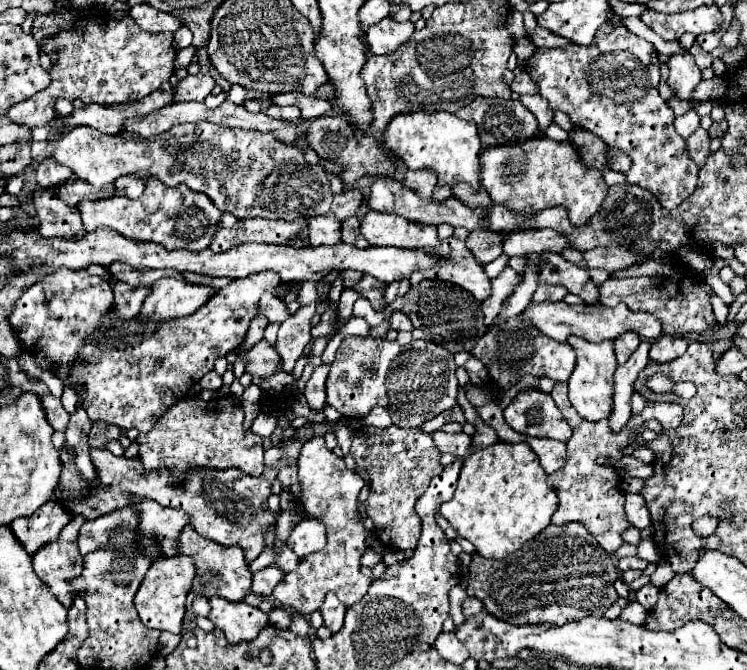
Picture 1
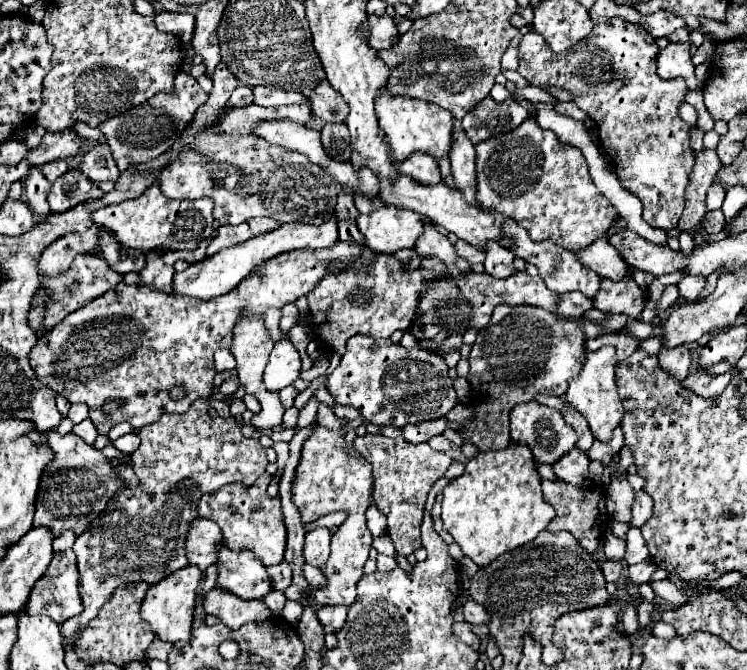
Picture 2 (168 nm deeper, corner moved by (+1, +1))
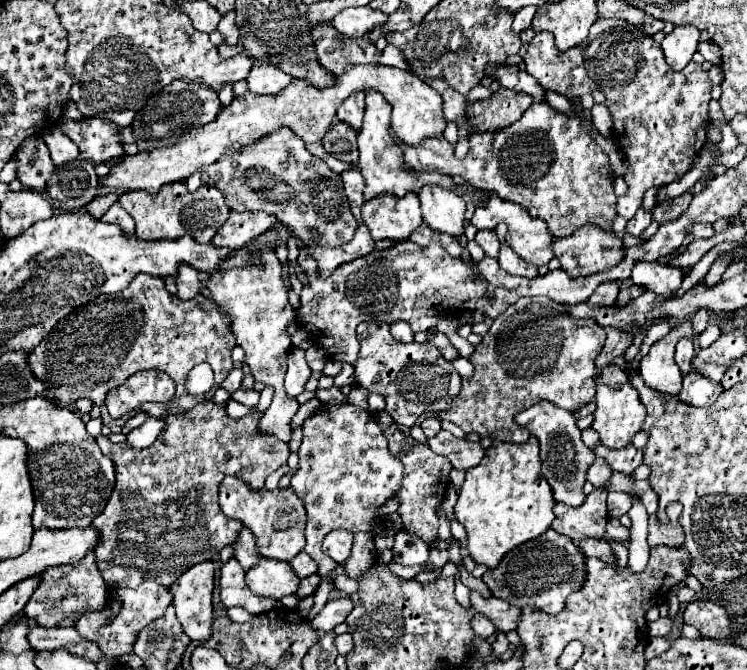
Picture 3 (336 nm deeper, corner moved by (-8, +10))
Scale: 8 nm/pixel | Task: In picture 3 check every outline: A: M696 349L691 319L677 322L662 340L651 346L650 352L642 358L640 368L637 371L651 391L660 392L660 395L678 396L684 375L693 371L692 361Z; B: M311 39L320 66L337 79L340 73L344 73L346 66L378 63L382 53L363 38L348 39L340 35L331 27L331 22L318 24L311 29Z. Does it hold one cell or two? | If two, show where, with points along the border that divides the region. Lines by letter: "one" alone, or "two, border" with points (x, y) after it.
A: two, border (694, 340), (683, 337), (675, 345), (673, 360), (684, 374)
B: one

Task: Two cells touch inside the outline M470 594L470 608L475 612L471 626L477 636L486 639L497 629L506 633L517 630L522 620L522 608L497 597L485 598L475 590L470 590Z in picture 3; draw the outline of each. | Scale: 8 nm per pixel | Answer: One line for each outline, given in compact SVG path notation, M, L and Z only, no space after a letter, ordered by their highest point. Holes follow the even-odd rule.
M470 590L470 594L470 608L475 613L487 616L495 627L503 632L517 630L522 620L522 608L517 608L497 597L485 598L475 590Z
M481 613L474 614L474 618L471 620L471 626L473 627L473 630L477 636L485 639L489 638L489 636L491 636L491 634L497 630L493 622L491 622L487 616Z

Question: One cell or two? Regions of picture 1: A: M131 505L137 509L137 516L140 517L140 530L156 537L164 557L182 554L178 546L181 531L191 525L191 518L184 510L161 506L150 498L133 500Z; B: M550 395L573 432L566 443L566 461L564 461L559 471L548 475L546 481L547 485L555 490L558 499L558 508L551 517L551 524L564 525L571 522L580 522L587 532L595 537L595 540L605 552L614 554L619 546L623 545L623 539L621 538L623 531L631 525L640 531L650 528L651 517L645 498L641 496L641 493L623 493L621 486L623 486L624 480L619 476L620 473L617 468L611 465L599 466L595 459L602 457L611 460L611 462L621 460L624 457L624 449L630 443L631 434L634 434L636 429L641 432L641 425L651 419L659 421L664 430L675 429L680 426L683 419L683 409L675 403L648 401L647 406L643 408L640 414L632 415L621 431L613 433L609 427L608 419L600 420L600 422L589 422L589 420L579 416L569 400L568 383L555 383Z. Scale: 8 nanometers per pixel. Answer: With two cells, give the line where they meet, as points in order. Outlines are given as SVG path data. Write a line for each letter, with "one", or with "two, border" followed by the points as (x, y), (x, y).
A: one
B: two, border (626, 494), (624, 496), (623, 508), (627, 520), (632, 524)

